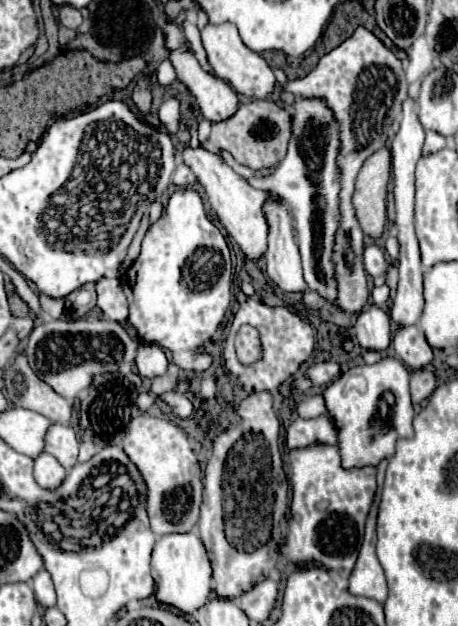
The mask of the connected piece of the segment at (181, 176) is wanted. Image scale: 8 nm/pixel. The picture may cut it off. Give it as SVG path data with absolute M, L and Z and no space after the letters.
M180 162L178 166L176 166L176 172L174 172L174 184L178 184L178 186L188 186L190 182L194 182L196 178L194 178L194 174L190 172L190 168L184 164L184 162Z

